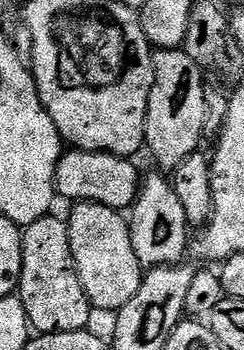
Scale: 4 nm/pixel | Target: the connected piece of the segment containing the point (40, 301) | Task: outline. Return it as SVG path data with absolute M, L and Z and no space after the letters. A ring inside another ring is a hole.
M46 216L35 220L35 224L24 227L21 235L21 284L19 297L26 310L26 320L37 334L62 334L84 330L90 324L91 307L83 292L83 284L77 275L75 260L71 252L69 223L64 217Z

